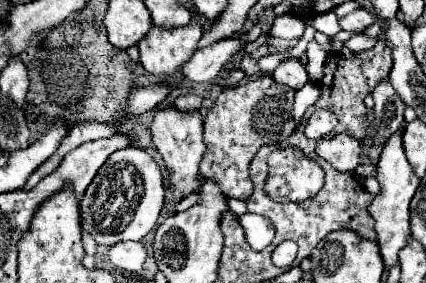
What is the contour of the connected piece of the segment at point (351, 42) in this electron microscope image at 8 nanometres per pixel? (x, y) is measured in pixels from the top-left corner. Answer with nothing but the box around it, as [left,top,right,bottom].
[344,34,378,52]

